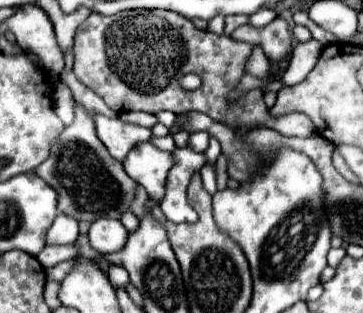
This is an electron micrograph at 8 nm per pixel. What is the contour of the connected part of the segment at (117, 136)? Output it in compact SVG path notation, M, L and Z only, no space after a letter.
M95 115L95 129L97 129L97 137L107 147L109 155L121 163L125 161L127 153L133 147L151 139L149 129L125 123L119 117L109 119L103 115Z

